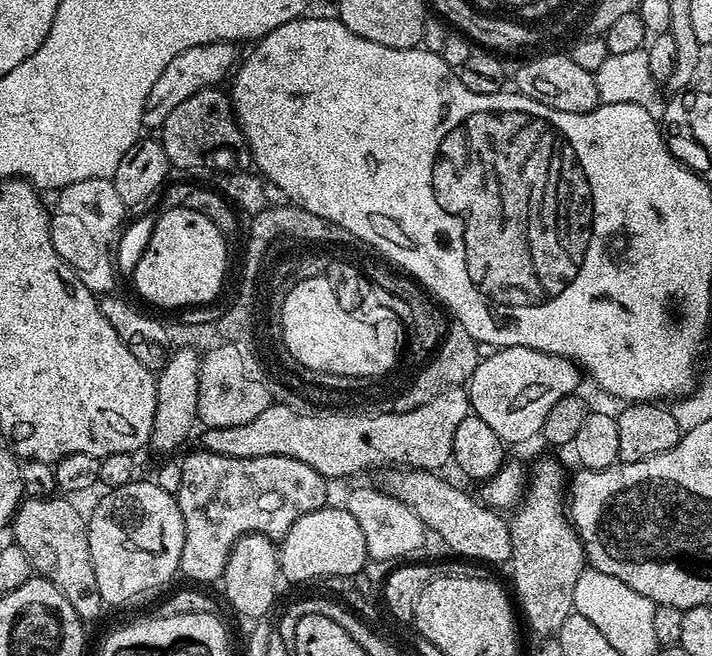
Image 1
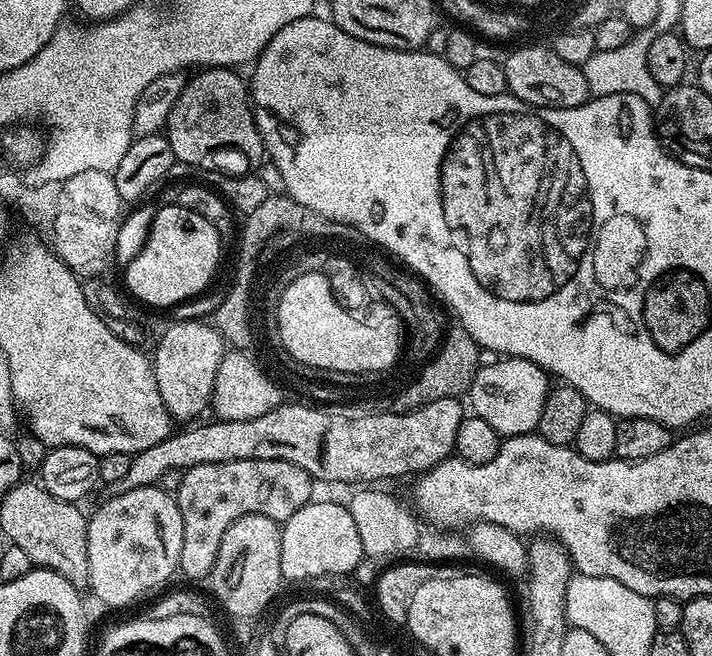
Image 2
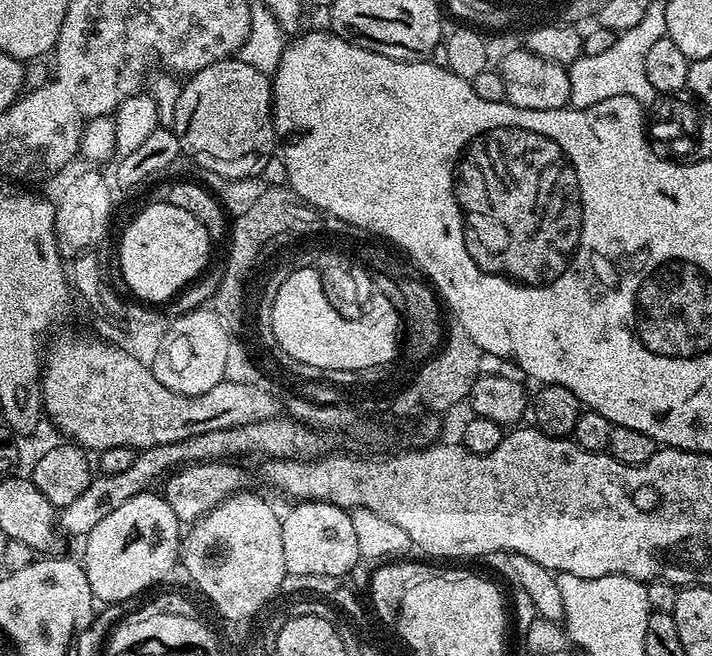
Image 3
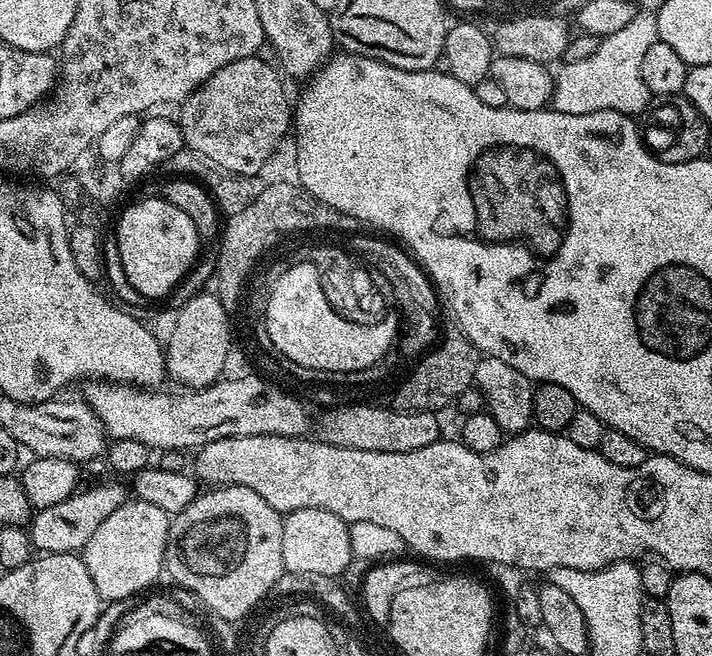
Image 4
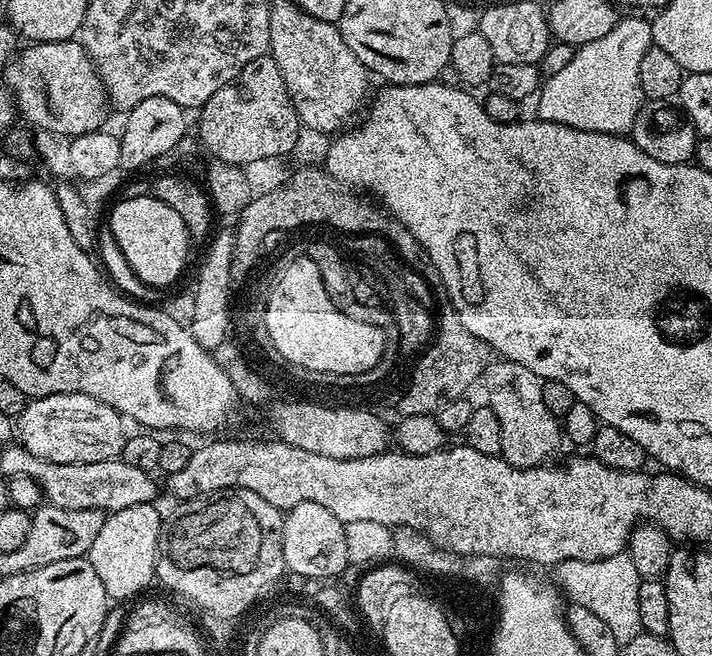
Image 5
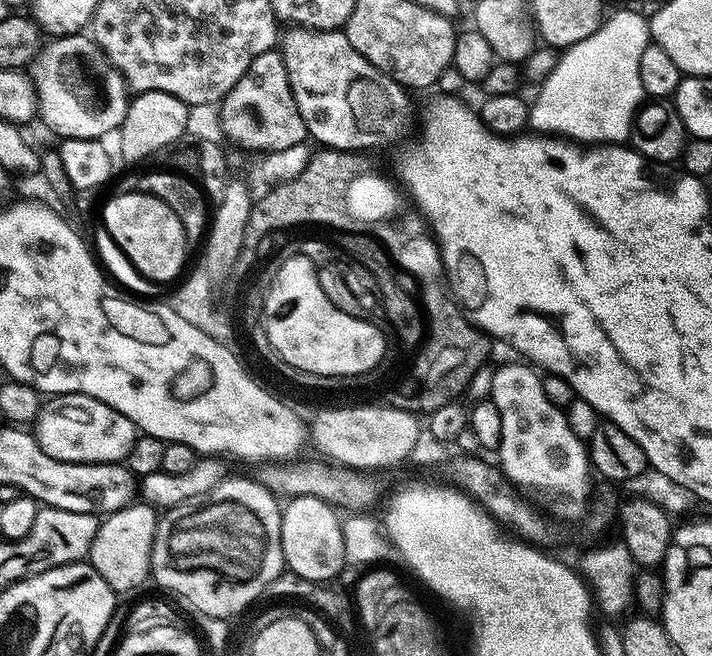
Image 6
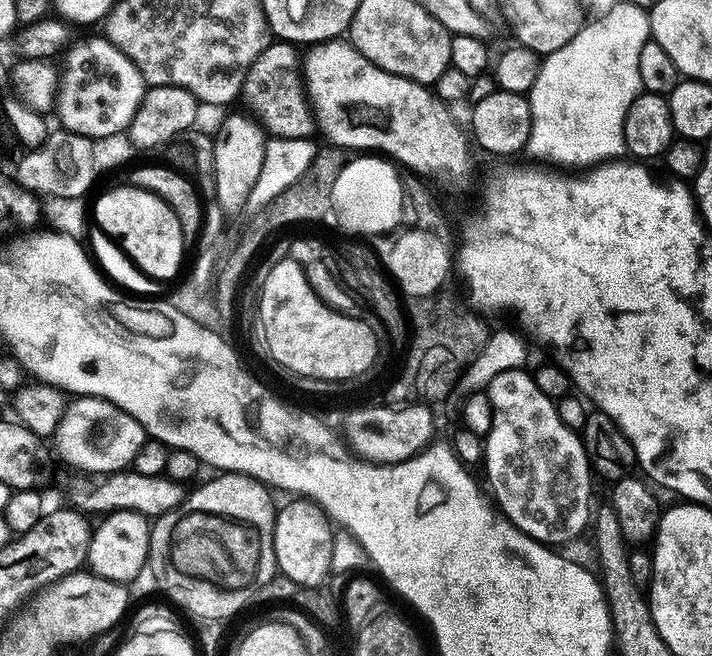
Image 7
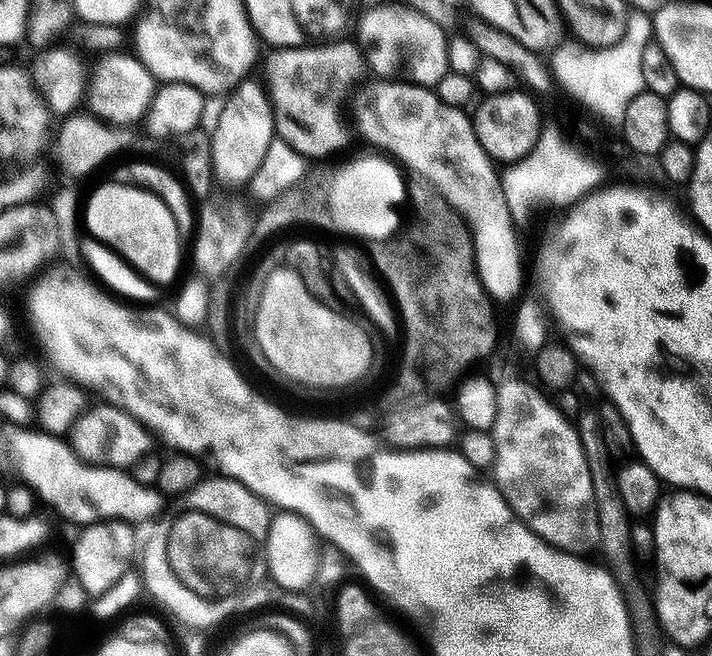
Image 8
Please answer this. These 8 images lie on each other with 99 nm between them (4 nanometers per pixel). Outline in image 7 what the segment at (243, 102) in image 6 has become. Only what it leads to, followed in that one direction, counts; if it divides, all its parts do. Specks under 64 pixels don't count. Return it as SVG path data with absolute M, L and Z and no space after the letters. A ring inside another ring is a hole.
M270 42L262 50L262 54L258 54L258 58L254 58L254 62L244 74L244 91L242 96L243 99L248 99L249 104L257 111L254 112L258 115L259 123L273 137L280 136L286 139L307 140L313 135L312 131L314 133L317 131L318 121L314 115L314 109L308 96L302 71L301 53L287 42Z

